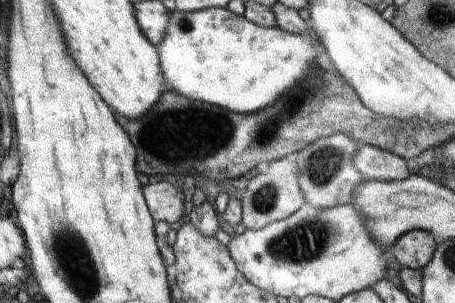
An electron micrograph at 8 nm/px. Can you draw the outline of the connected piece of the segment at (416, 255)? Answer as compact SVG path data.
M412 230L403 234L394 244L394 256L404 268L422 270L434 254L438 242L430 232Z

